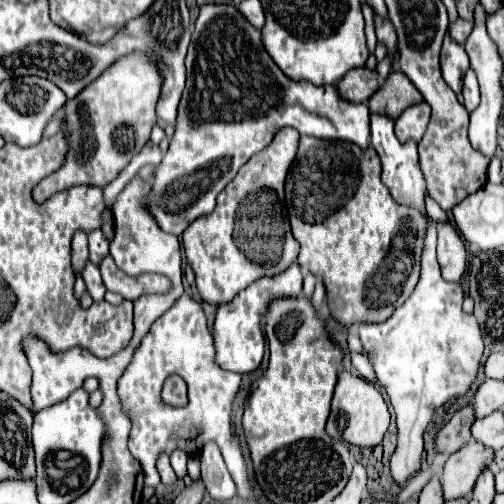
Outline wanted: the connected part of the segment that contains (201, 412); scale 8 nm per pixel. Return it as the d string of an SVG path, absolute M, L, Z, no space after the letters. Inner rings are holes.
M183 294L173 304L173 308L169 308L169 312L165 312L151 326L151 330L145 334L145 338L141 340L139 348L133 354L131 364L125 368L125 372L119 380L121 402L125 404L125 412L129 412L129 416L133 416L133 430L129 436L129 452L141 462L141 468L145 472L145 486L157 486L159 474L157 474L155 466L157 466L157 460L161 454L171 456L175 450L183 450L187 456L197 456L207 442L217 442L221 456L227 464L227 470L231 472L231 476L237 484L237 494L243 500L255 500L253 482L247 476L247 460L243 456L239 436L237 436L235 426L231 422L231 408L233 408L233 400L239 392L239 384L241 384L241 374L221 370L215 362L213 334L207 328L207 318L205 318L205 312L201 308L201 302L197 302L189 294ZM171 374L181 376L189 388L189 402L183 408L171 408L167 404L161 404L161 396L159 396L161 386L163 386L163 380Z

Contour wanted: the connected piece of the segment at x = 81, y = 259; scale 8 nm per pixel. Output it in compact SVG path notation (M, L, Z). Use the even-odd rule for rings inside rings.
M77 230L73 236L73 244L71 244L71 254L73 254L73 270L75 274L81 272L83 264L89 258L89 250L87 250L87 234L83 230Z

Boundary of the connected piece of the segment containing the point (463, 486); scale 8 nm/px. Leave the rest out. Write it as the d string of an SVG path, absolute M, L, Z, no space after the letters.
M473 440L455 454L451 454L445 462L441 486L445 500L471 496L473 486L477 482L477 476L481 476L495 460L493 448L487 448L485 444Z

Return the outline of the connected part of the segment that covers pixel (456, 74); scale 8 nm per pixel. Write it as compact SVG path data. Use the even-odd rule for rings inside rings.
M445 34L441 48L441 72L445 82L455 94L461 94L463 74L469 70L469 58L461 44L457 44L449 34Z

